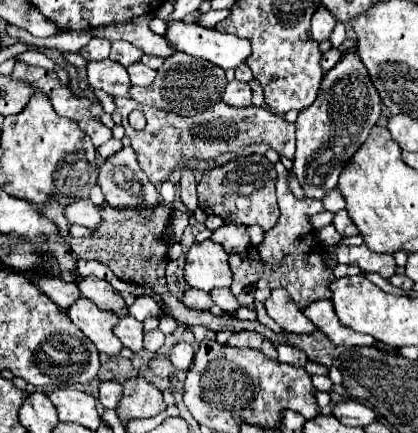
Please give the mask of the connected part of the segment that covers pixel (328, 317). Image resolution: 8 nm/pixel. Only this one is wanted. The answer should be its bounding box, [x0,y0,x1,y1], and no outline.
[302,300,376,346]

